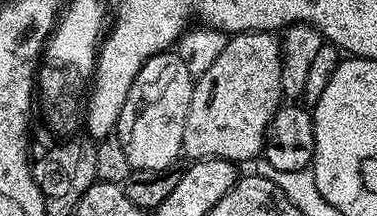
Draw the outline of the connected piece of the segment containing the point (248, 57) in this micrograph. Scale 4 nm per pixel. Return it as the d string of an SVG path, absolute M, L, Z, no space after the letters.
M234 33L228 38L223 47L223 51L219 51L219 59L215 59L215 63L211 63L211 67L207 67L207 71L203 71L203 75L196 78L193 82L193 94L191 95L191 107L187 111L187 123L183 123L183 143L181 144L181 152L187 158L193 161L205 161L209 157L218 157L224 161L234 163L242 163L241 161L252 162L254 159L262 156L265 147L265 132L271 123L271 119L276 115L278 109L283 104L283 96L280 87L280 69L282 60L282 42L278 40L273 33Z

